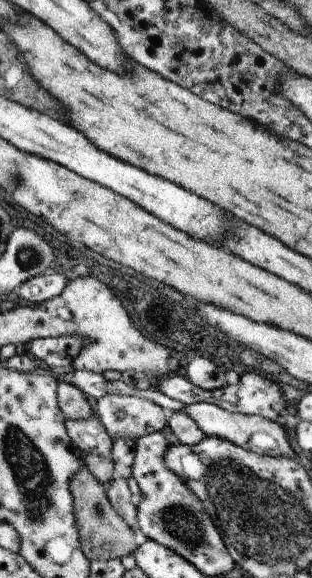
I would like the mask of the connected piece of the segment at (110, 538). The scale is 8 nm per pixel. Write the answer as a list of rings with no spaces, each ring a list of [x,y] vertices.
[[[82,466],[71,479],[70,490],[74,496],[74,514],[79,528],[79,542],[82,544],[83,554],[88,561],[116,558],[122,560],[139,549],[136,544],[135,530],[111,506],[107,491],[104,490],[105,485],[100,484],[85,466]]]

